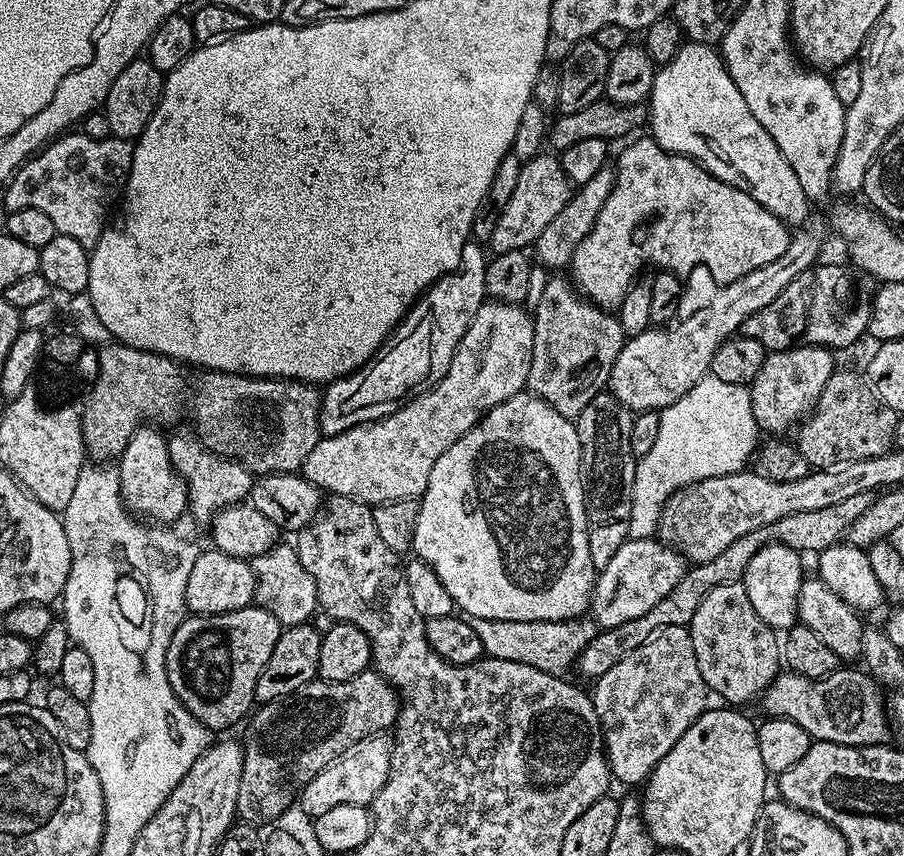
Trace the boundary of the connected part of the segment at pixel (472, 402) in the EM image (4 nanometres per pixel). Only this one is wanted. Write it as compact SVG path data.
M485 302L478 314L474 314L470 330L462 334L462 342L458 342L458 350L454 350L450 370L446 370L442 382L426 394L413 396L407 404L386 418L320 439L306 458L303 476L325 493L348 496L369 506L389 504L395 500L416 500L424 495L434 462L438 462L438 458L442 458L442 454L446 454L446 450L450 450L450 446L454 446L454 442L458 442L458 438L470 431L490 409L527 389L533 350L532 316L518 304Z

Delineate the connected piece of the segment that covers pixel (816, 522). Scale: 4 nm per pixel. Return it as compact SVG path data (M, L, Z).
M862 491L860 494L846 498L845 501L838 502L837 505L786 515L777 522L758 527L741 538L736 538L710 562L691 565L684 572L678 586L674 586L674 590L670 590L670 594L666 594L666 598L662 598L658 606L650 606L650 610L646 610L642 618L634 618L630 622L622 622L622 626L600 630L594 640L577 657L574 663L575 671L580 671L582 675L589 676L589 681L595 682L602 674L606 674L606 670L610 670L610 666L618 666L618 662L622 662L626 654L638 650L638 646L642 646L651 636L656 635L666 626L691 624L694 613L706 594L715 586L739 583L744 577L746 566L750 564L750 559L754 558L754 554L764 545L782 544L790 546L801 554L807 554L807 552L818 554L829 546L839 543L847 535L855 519L870 508L875 497L873 492Z

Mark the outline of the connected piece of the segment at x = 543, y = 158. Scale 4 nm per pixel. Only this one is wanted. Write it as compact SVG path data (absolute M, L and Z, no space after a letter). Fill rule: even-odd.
M541 154L533 160L523 161L518 182L514 185L514 194L510 194L510 202L506 202L498 218L498 226L494 226L494 234L490 241L491 251L495 254L506 254L510 250L531 249L538 234L542 234L542 230L550 226L550 221L558 215L562 206L566 206L573 191L573 185L566 178L555 155Z

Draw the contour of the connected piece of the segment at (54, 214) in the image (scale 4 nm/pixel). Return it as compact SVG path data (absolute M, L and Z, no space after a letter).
M64 134L40 149L31 160L27 160L21 168L12 175L4 192L5 209L14 210L42 210L47 214L56 227L57 233L74 238L84 248L91 250L106 227L108 212L114 202L119 201L125 182L128 180L129 168L133 162L133 143L131 141L109 137L94 140L86 135Z

